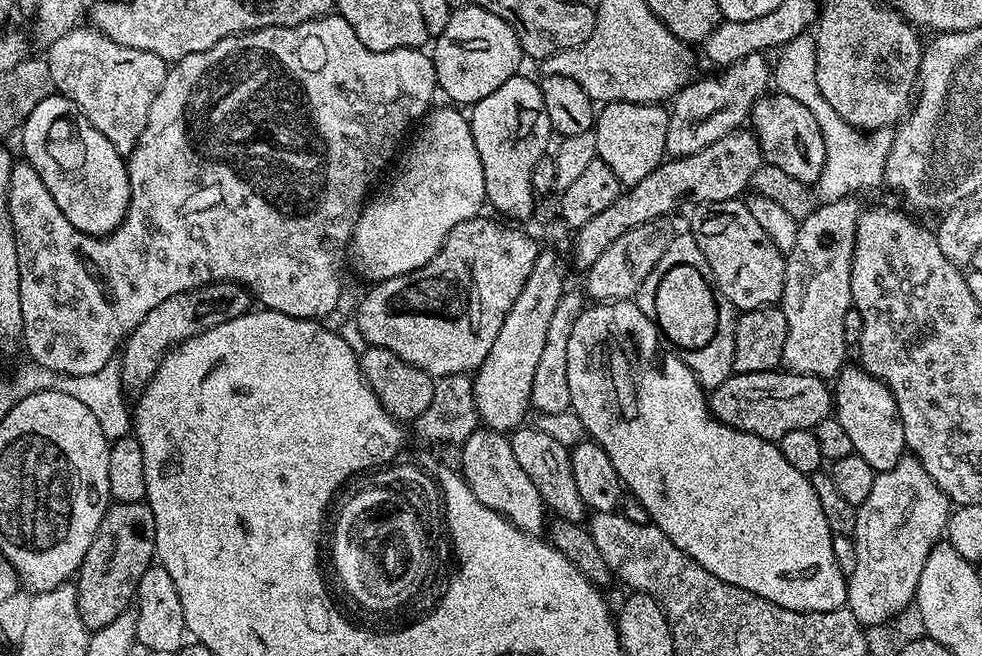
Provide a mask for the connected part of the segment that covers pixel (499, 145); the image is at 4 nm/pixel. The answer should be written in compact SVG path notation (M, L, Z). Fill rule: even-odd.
M524 74L512 76L506 82L502 82L502 86L494 90L494 94L486 94L486 98L471 105L470 123L474 134L474 146L478 146L478 158L482 158L487 203L493 204L501 212L501 217L524 222L520 220L526 219L531 214L532 207L538 203L538 197L532 190L534 166L538 166L538 162L549 151L548 139L553 139L554 136L550 118L546 118L546 102L542 102L539 83L535 79L527 80Z

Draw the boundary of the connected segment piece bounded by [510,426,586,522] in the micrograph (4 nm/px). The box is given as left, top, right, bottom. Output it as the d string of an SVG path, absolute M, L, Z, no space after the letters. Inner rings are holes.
M521 426L515 429L510 439L514 458L518 458L518 463L521 464L522 470L526 470L530 482L538 486L538 494L542 494L545 509L553 517L561 520L583 521L586 509L582 502L582 494L578 494L578 486L574 482L574 470L570 466L571 451L562 446L562 442L550 438L550 434L542 434L542 430L534 426Z

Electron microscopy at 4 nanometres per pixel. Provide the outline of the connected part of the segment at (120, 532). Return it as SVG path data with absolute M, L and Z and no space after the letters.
M146 502L113 503L102 518L98 534L94 542L90 542L90 550L86 550L86 558L74 580L78 614L86 627L95 630L102 626L110 626L114 618L129 611L142 574L146 574L146 570L153 567L155 560L156 535L154 514L150 506Z

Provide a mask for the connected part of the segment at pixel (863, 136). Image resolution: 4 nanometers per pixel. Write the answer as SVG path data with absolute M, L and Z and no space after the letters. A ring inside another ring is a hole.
M806 31L779 49L780 62L775 65L773 81L775 89L802 103L817 119L822 140L826 147L826 163L816 185L821 201L828 203L857 195L858 190L874 188L885 181L885 170L890 150L893 148L893 127L880 127L869 133L852 127L822 96L817 80L816 37Z

